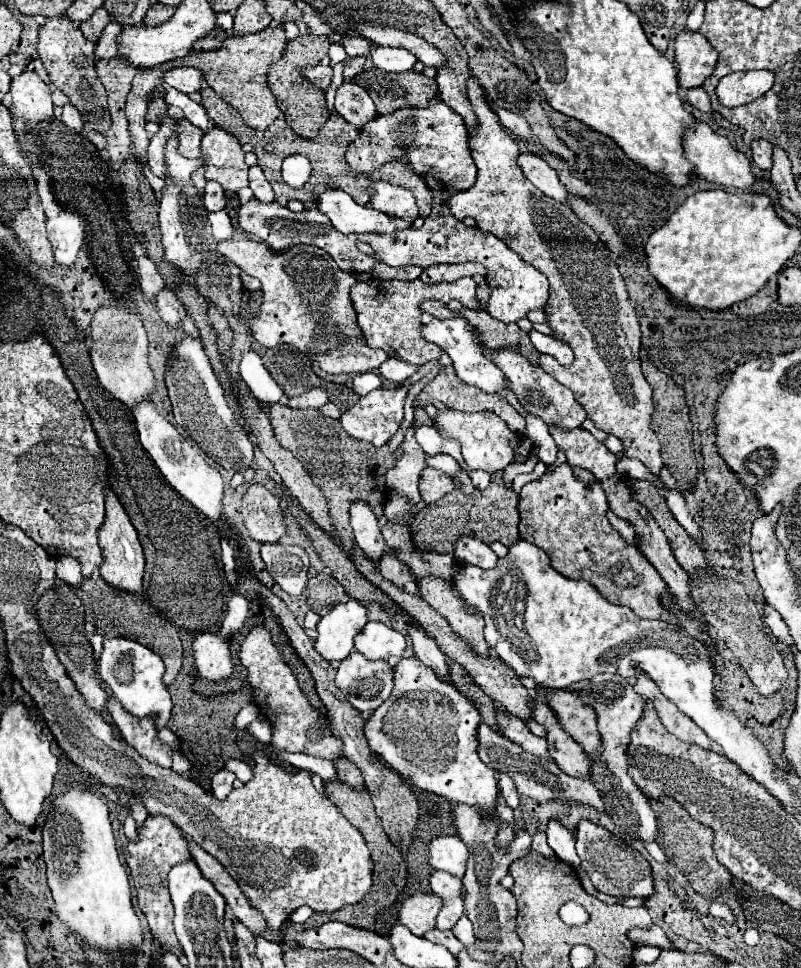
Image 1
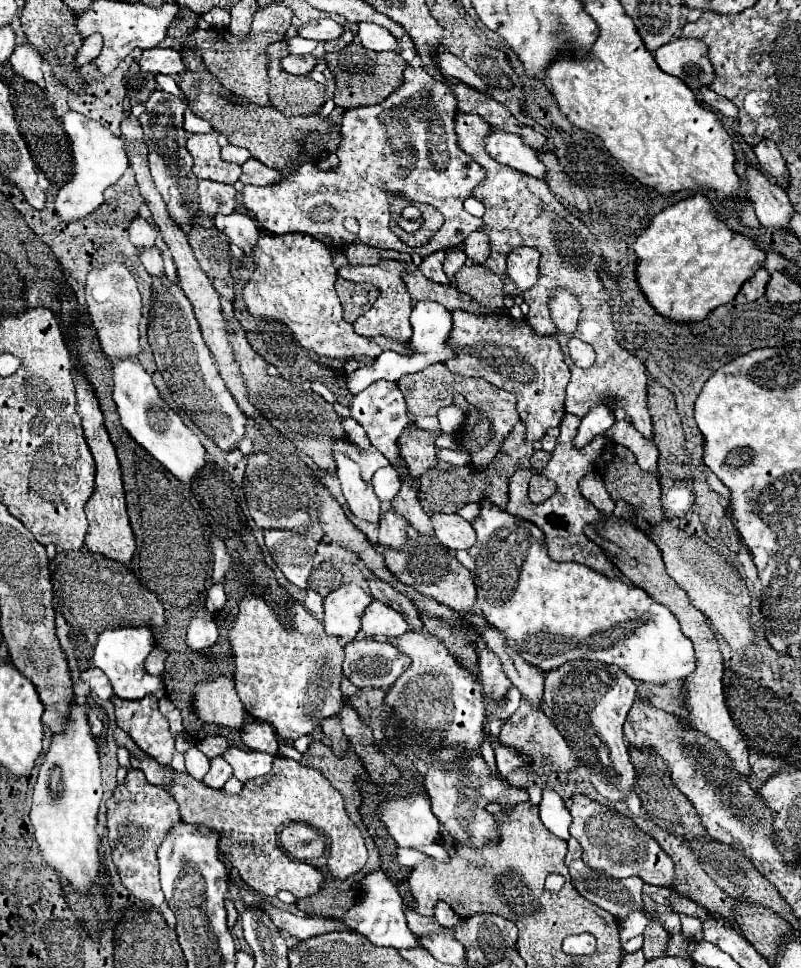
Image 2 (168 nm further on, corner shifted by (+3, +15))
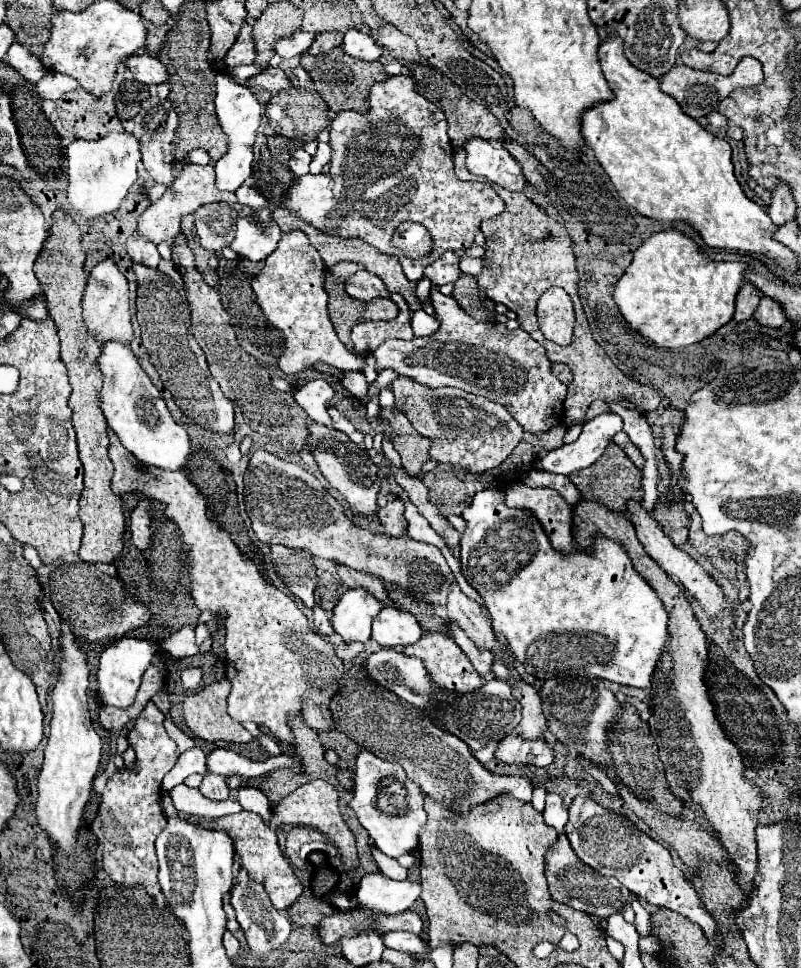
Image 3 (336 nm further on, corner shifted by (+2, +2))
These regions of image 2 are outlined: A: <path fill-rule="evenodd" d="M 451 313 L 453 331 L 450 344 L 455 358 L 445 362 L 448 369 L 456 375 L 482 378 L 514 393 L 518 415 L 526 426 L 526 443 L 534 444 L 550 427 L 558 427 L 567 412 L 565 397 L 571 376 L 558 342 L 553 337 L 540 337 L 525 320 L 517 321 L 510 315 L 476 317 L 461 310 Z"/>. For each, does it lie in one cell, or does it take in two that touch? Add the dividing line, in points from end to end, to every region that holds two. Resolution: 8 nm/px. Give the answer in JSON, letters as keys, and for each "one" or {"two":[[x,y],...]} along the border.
{"A":"one"}

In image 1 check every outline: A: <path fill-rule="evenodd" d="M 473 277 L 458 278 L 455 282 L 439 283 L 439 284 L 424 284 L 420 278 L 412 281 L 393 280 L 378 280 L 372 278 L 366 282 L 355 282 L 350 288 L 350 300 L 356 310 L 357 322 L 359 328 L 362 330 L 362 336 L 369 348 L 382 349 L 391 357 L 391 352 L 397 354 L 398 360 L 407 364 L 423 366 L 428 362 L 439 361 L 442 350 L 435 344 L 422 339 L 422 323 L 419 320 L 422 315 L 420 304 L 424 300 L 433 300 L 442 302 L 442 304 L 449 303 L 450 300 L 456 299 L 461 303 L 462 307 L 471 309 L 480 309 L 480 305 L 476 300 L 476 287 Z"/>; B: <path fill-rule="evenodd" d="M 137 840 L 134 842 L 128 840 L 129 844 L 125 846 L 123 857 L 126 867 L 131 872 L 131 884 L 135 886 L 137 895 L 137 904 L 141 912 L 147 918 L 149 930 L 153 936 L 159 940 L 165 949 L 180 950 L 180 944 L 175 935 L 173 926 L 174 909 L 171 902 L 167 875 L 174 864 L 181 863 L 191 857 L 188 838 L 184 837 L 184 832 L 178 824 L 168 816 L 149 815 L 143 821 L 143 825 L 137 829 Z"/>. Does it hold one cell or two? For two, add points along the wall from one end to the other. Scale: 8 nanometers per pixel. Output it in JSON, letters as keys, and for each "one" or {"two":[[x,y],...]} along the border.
{"A":"one","B":"one"}

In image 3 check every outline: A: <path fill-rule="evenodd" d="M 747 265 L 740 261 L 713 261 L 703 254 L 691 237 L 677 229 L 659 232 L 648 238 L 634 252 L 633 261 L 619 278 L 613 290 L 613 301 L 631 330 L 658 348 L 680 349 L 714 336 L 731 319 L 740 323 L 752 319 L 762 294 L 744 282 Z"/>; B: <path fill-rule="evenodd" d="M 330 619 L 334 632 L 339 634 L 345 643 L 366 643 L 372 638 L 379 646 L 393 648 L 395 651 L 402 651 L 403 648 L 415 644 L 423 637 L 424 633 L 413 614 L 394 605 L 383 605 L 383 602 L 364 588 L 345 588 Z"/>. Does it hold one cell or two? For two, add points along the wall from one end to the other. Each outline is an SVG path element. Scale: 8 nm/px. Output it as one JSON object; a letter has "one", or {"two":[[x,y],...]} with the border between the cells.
{"A":{"two":[[744,282],[738,288],[735,296],[732,318]]},"B":{"two":[[384,605],[371,623],[371,637]]}}

